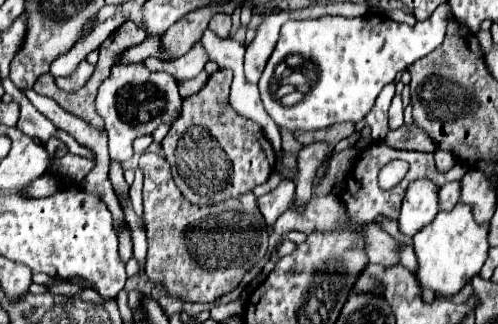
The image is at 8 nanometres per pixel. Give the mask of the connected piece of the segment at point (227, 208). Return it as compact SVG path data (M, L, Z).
M146 152L140 156L140 160L140 168L144 172L144 220L148 236L146 276L154 282L160 282L168 290L168 294L178 300L204 304L216 302L220 296L232 292L240 284L244 274L260 264L268 252L270 230L258 210L256 196L248 192L236 200L226 200L216 206L194 206L176 188L164 156Z

